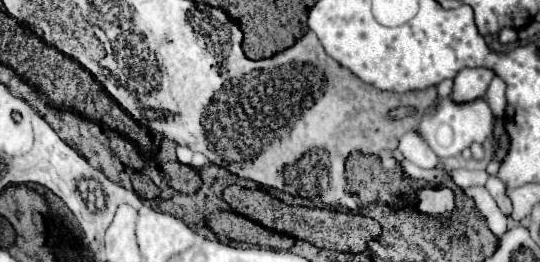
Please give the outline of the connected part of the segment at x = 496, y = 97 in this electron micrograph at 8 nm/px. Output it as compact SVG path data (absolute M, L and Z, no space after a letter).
M496 76L492 80L492 84L488 86L488 90L486 90L486 96L484 96L484 100L492 108L494 116L502 116L504 114L504 108L506 108L506 96L504 96L504 92L506 92L506 84L504 84L504 80L500 80Z

